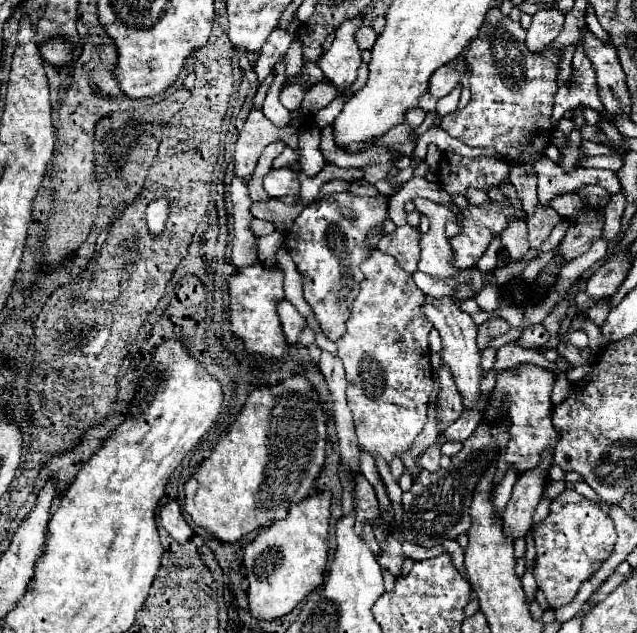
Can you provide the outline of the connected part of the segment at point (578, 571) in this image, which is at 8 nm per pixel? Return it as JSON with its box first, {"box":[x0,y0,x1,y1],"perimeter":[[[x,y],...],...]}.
{"box":[534,490,616,610],"perimeter":[[[564,490],[558,498],[552,500],[548,518],[534,530],[534,542],[534,576],[538,588],[544,590],[550,608],[556,610],[568,604],[576,596],[580,584],[590,578],[612,554],[616,544],[616,530],[612,518],[600,504],[580,496],[574,490]]]}

